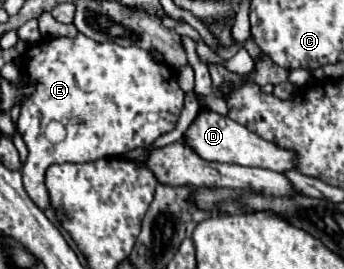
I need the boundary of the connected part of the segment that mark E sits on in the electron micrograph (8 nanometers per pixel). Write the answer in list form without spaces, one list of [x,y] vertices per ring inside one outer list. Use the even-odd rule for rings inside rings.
[[[82,33],[78,37],[54,37],[44,39],[30,47],[26,53],[26,75],[38,83],[34,95],[26,99],[20,109],[18,133],[24,137],[28,147],[28,159],[22,167],[24,187],[30,199],[40,207],[50,207],[50,197],[44,187],[44,173],[56,161],[94,161],[102,157],[118,157],[138,147],[152,145],[160,135],[172,131],[178,123],[184,91],[178,85],[176,71],[158,63],[148,51],[140,47],[122,47],[116,43],[98,43]],[[58,121],[66,127],[66,139],[60,143],[50,143],[44,135],[48,123]]]

